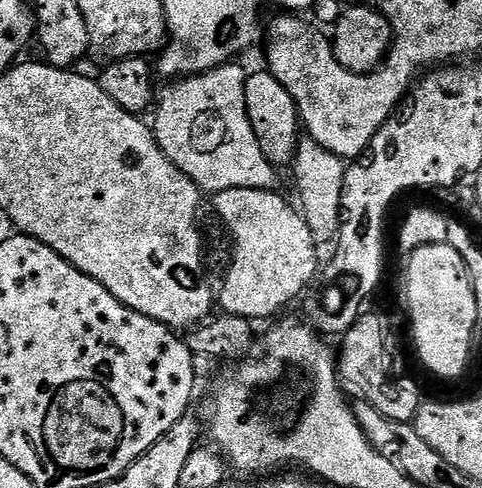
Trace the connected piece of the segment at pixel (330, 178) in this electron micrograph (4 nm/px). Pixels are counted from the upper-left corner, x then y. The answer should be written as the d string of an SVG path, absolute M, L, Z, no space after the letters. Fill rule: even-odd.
M307 136L298 141L291 170L293 170L301 200L300 209L318 245L323 246L327 243L330 245L336 241L338 236L342 217L346 167L346 163L341 158L322 148L311 137Z

